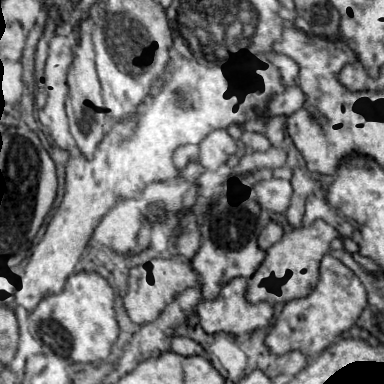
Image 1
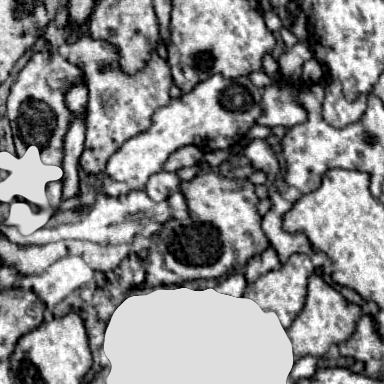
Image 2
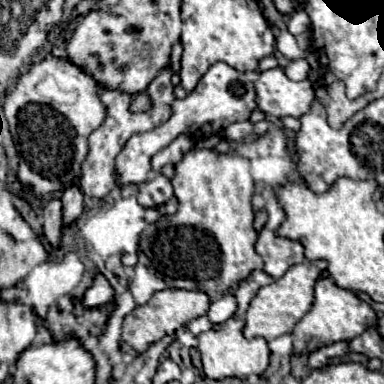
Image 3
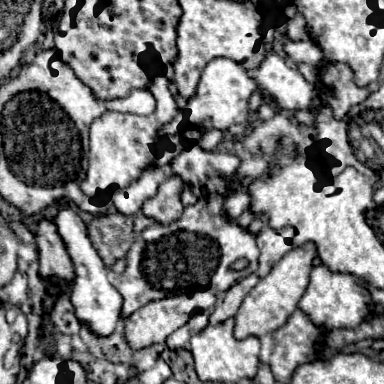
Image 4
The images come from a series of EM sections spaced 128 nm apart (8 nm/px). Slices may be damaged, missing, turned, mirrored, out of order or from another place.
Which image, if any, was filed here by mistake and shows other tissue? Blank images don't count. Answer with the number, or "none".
none

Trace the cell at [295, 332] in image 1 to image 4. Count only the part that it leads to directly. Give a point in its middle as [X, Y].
[334, 300]

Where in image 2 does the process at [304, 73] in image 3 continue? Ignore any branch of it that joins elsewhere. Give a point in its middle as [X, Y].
[291, 63]

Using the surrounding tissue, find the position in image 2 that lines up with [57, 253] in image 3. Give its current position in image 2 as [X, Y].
[56, 255]

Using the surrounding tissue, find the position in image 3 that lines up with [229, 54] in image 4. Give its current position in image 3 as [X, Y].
[234, 59]

